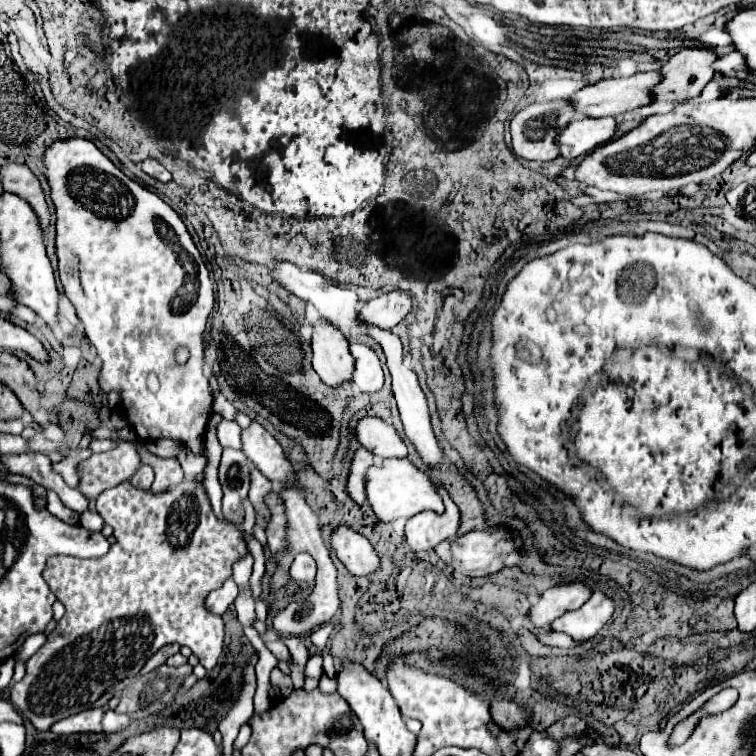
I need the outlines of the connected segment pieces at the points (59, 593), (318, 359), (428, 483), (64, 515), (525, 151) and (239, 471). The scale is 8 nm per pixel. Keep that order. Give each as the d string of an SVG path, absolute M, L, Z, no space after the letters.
M185 479L181 485L153 495L151 491L135 489L129 481L123 481L103 491L95 507L97 513L107 519L107 525L115 529L113 535L117 543L99 559L75 559L67 555L47 559L43 577L55 597L65 605L65 615L47 637L45 645L27 661L27 675L11 687L11 703L37 731L47 731L59 719L83 709L105 707L115 687L123 691L125 685L139 675L141 667L147 663L147 651L151 657L163 645L187 645L207 671L217 665L223 651L223 619L207 611L205 597L231 577L231 565L247 553L247 547L233 525L213 515L203 487Z
M329 323L313 325L313 369L329 387L341 387L351 381L355 359L349 351L349 341Z
M379 459L367 471L367 501L375 515L383 521L409 519L425 509L443 513L443 497L439 495L439 485L409 459Z
M47 491L47 511L51 511L59 519L65 519L69 525L79 525L77 513L71 511L69 507L65 507L55 491Z
M553 99L541 101L525 107L511 119L511 137L513 137L513 151L517 157L527 161L553 161L559 157L559 147L555 147L555 135L567 127L577 117L575 107L567 103L567 99Z
M223 449L219 481L223 487L223 515L233 523L243 523L241 499L245 499L249 491L249 459L243 451Z

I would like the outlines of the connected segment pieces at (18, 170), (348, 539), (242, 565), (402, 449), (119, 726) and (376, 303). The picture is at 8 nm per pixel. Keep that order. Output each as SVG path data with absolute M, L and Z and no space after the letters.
M9 163L9 165L1 167L1 179L3 179L3 189L7 193L19 195L21 199L25 199L31 205L31 209L39 217L39 225L45 233L49 227L49 221L51 221L51 213L49 213L45 191L43 191L39 179L31 173L31 169L27 165Z
M337 527L331 545L339 557L339 561L347 567L347 571L355 577L371 575L379 569L379 555L373 545L357 531L349 527Z
M247 553L245 559L241 559L241 561L233 567L233 579L235 579L235 583L249 583L251 567L253 567L253 555Z
M365 417L357 425L357 441L377 457L407 457L409 449L393 425L379 417Z
M105 709L105 717L103 717L101 725L103 725L103 731L113 733L113 731L123 731L129 725L129 721L131 721L129 715L117 713L113 709Z
M389 291L383 293L377 299L371 299L367 307L361 309L359 317L371 325L377 327L395 327L399 321L403 321L413 311L413 297L405 291Z

